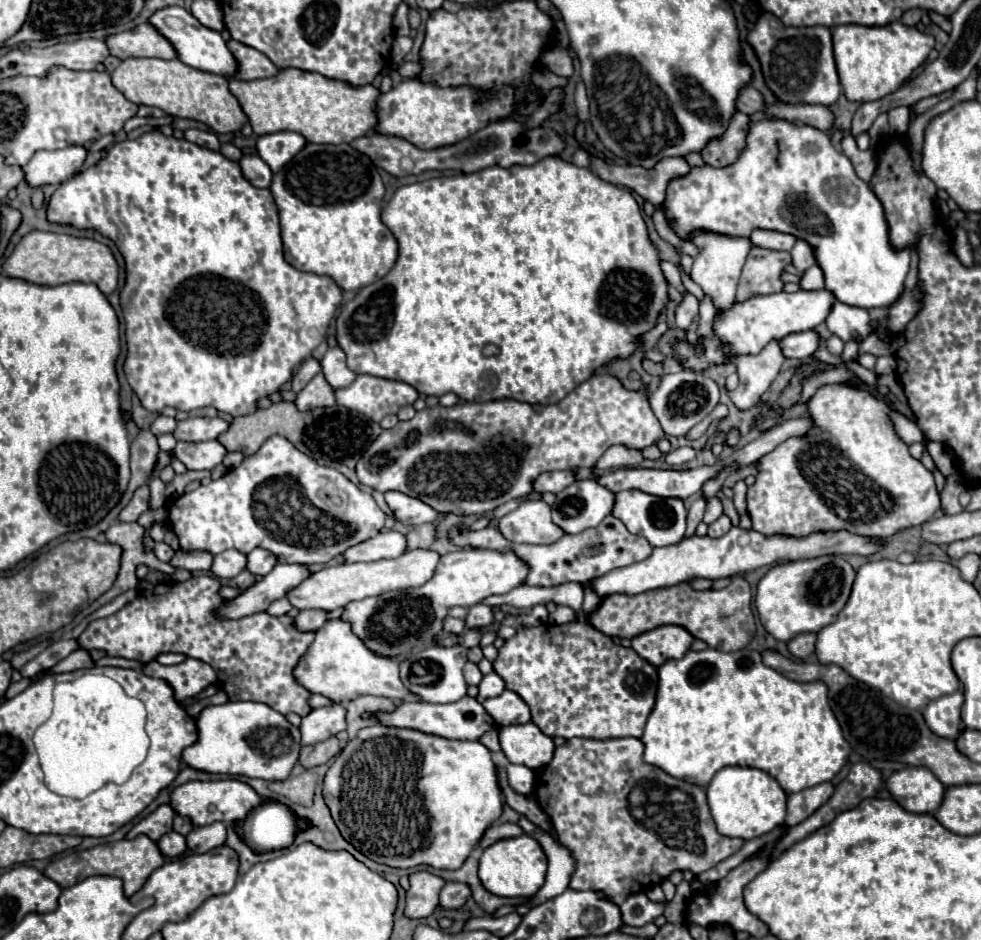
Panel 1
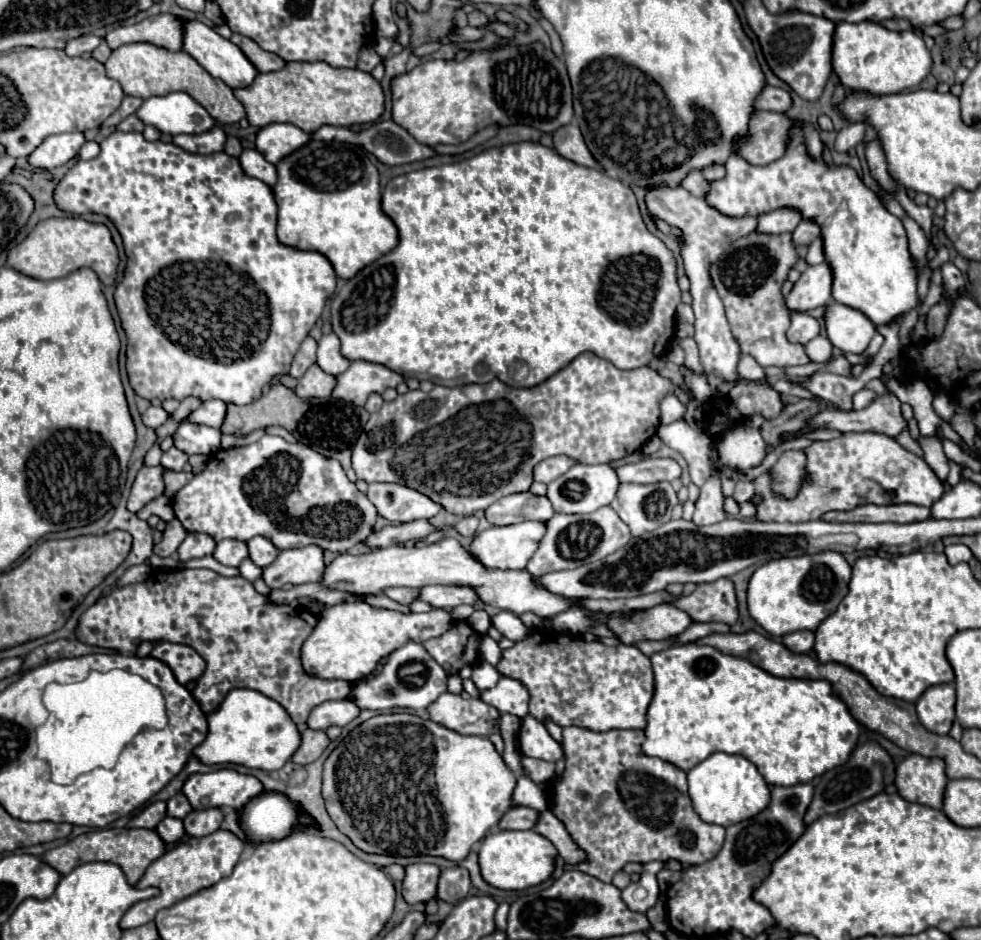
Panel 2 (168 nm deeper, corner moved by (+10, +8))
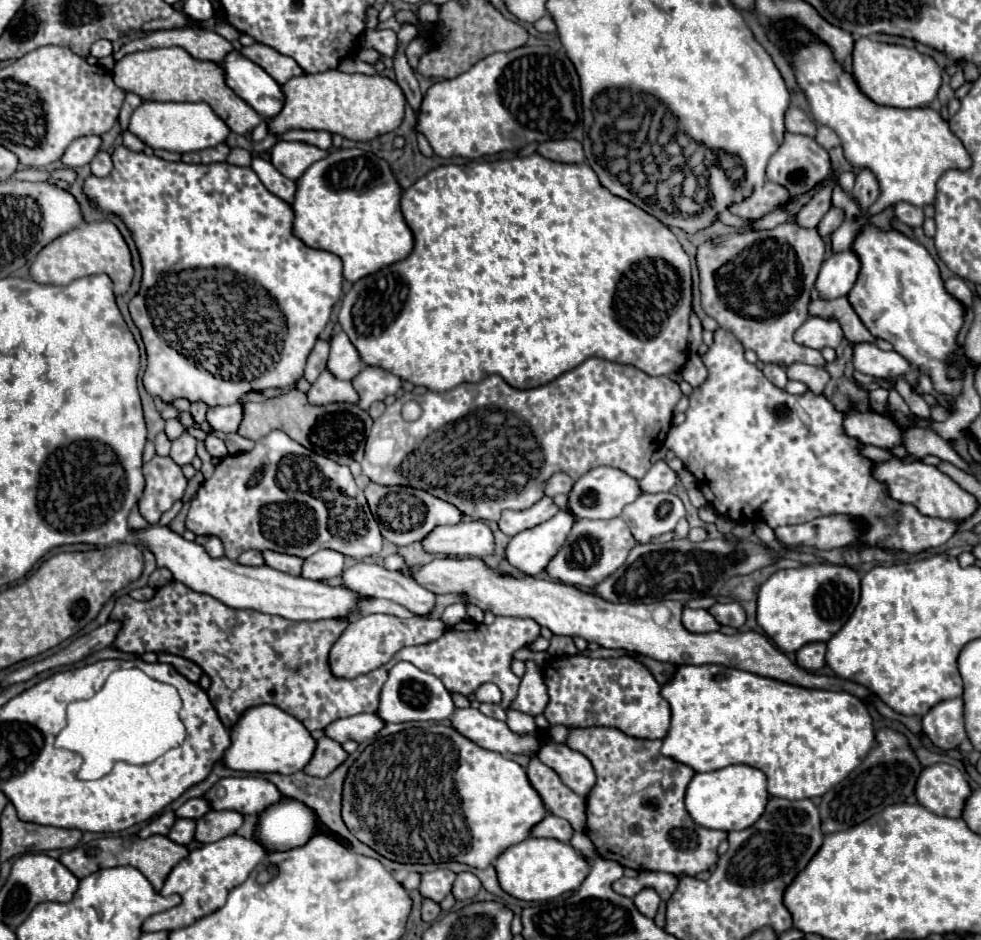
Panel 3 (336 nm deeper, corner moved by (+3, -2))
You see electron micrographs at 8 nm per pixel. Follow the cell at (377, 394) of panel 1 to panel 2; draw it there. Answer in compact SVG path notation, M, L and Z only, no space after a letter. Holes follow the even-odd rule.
M352 361L350 367L336 377L332 397L364 407L370 393L382 395L390 387L396 389L402 381L404 379L398 373L394 373L384 365L368 361Z

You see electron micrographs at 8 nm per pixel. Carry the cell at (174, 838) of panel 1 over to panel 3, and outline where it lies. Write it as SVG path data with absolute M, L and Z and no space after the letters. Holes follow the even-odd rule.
M177 819L169 831L169 839L181 845L189 845L195 837L195 821L193 819Z

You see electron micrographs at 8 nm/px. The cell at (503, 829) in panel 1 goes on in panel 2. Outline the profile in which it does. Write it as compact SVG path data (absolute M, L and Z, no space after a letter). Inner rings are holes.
M512 807L502 815L498 827L500 829L532 829L538 819L538 811L530 807Z

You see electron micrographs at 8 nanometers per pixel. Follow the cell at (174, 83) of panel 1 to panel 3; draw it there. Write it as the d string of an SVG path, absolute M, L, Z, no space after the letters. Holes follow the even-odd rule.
M165 47L151 51L137 51L125 55L113 67L115 85L139 95L145 101L203 101L229 125L233 133L245 135L253 131L261 117L225 83L225 69L213 61L199 61L181 47Z

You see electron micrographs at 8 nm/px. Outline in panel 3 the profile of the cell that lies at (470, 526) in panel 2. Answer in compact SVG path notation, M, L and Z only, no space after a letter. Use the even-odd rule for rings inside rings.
M473 519L437 527L421 543L429 553L443 553L451 557L485 557L495 549L493 531L483 521Z

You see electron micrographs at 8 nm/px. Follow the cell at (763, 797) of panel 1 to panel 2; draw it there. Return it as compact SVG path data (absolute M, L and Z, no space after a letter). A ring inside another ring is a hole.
M712 753L700 765L688 771L688 793L694 803L694 811L700 815L702 821L730 827L734 823L746 821L766 805L770 805L770 787L758 769L744 759L742 755L728 755L728 753Z

